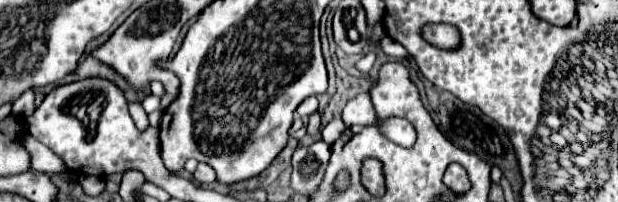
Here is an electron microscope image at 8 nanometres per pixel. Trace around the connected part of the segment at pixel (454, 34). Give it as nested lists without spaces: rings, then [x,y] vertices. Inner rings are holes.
[[[429,24],[423,27],[421,36],[435,48],[455,50],[461,46],[461,32],[451,24]]]

